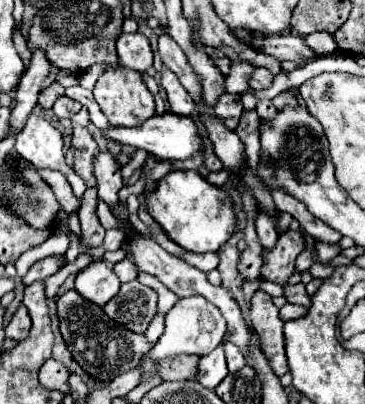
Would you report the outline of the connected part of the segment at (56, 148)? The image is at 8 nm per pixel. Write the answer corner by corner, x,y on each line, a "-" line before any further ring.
30,114
24,128
16,136
16,152
36,168
60,170
70,183
76,197
82,201
87,189
82,178
66,166
62,152
62,134
44,118

